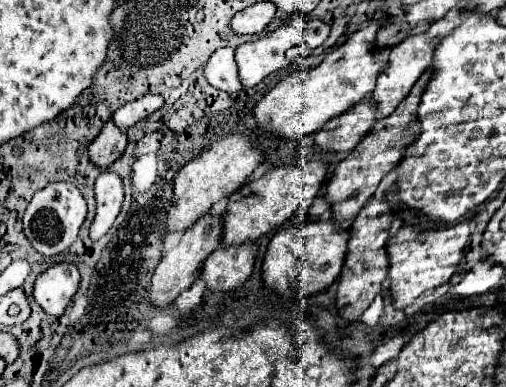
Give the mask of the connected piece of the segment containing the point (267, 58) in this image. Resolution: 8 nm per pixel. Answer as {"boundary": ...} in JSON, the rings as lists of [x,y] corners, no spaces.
{"boundary":[[[281,25],[269,35],[259,37],[257,41],[243,43],[241,47],[237,47],[235,59],[237,59],[241,85],[255,87],[269,73],[285,67],[287,65],[285,51],[299,43],[297,35],[299,33],[293,27]]]}

